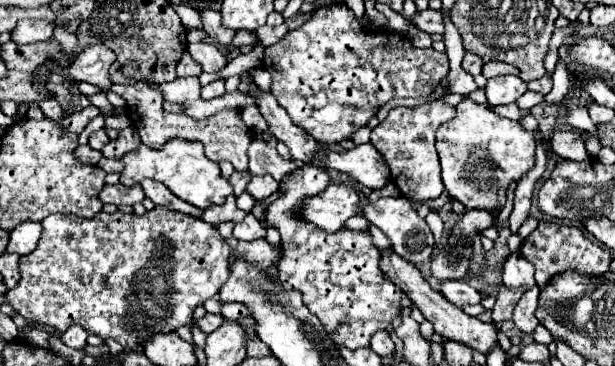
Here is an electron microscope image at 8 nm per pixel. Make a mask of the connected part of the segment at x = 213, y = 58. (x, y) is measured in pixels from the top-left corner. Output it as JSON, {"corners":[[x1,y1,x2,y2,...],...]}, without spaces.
{"corners":[[211,42,189,44,187,52,191,54,191,58,195,62,199,62,203,66,203,72,219,72,227,64,225,54,219,48,215,48]]}

